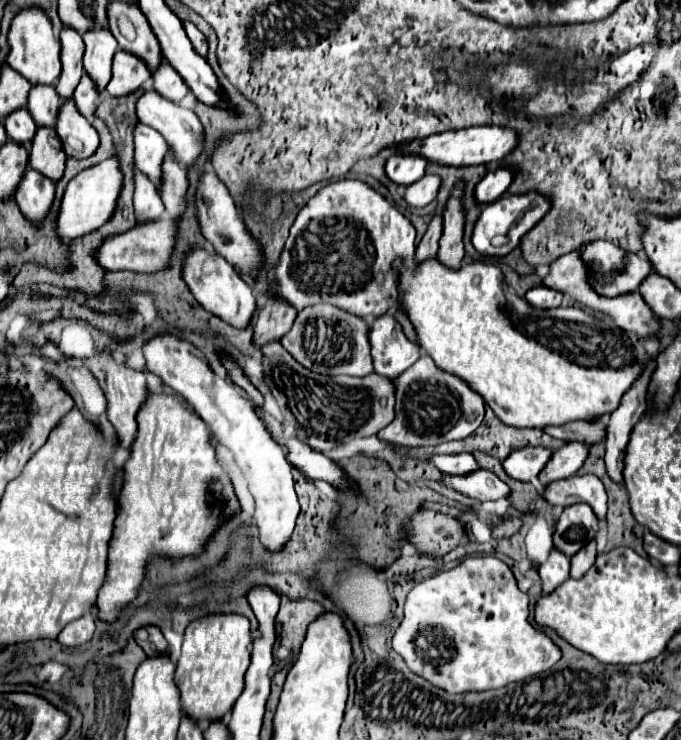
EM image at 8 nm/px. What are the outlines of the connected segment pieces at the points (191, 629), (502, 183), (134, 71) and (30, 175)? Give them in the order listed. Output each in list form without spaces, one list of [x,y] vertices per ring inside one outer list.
[[[209,614],[189,622],[177,662],[175,684],[181,690],[183,710],[191,718],[211,722],[233,708],[243,692],[243,676],[251,664],[251,644],[251,622],[243,614]]]
[[[497,168],[487,172],[487,176],[477,184],[475,188],[475,202],[477,204],[489,204],[495,202],[503,190],[507,190],[507,186],[513,180],[513,172],[509,168]]]
[[[117,50],[113,58],[113,76],[107,84],[107,92],[115,98],[121,98],[123,94],[131,94],[137,88],[141,88],[141,84],[145,84],[149,76],[149,68],[139,58],[123,50]]]
[[[29,168],[15,192],[15,202],[23,212],[23,216],[33,226],[39,226],[47,218],[53,200],[55,200],[55,184]]]

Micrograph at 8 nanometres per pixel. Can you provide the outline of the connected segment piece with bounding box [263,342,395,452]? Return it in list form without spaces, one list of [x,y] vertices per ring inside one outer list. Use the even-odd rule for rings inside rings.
[[[271,342],[263,346],[263,370],[265,370],[265,382],[269,384],[283,418],[295,426],[297,438],[307,442],[313,450],[329,452],[355,438],[377,434],[381,428],[385,428],[395,418],[395,382],[381,374],[373,372],[363,378],[323,376],[323,374],[311,372],[305,366],[297,364],[297,360],[281,346],[281,342]]]

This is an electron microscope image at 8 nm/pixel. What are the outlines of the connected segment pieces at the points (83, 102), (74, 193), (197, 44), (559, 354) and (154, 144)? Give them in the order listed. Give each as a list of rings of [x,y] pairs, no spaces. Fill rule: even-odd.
[[[83,74],[79,86],[75,88],[73,100],[75,100],[77,110],[79,110],[85,118],[91,118],[91,116],[95,114],[95,110],[97,110],[97,106],[95,106],[97,96],[99,96],[99,94],[97,94],[97,90],[95,90],[93,80],[91,80],[87,74]]]
[[[111,156],[91,168],[81,170],[65,190],[59,210],[59,234],[63,238],[79,238],[95,232],[99,226],[111,220],[111,214],[115,214],[121,190],[123,190],[123,172],[117,156]]]
[[[185,22],[183,26],[185,26],[185,32],[187,32],[187,36],[189,36],[189,40],[191,40],[195,52],[201,54],[203,58],[207,58],[207,38],[205,38],[197,28],[195,28],[195,24]]]
[[[433,258],[419,266],[405,266],[397,260],[395,266],[401,272],[399,304],[409,314],[421,348],[439,368],[457,374],[479,392],[495,416],[509,426],[563,426],[567,422],[591,422],[611,414],[623,394],[635,384],[635,378],[643,374],[643,366],[651,362],[651,354],[645,350],[643,340],[637,340],[637,334],[627,334],[617,326],[605,326],[581,308],[559,306],[539,310],[523,298],[509,294],[503,274],[495,264],[473,262],[451,270]]]
[[[145,124],[135,126],[135,166],[151,178],[157,192],[163,188],[163,160],[167,156],[167,144],[159,132]]]

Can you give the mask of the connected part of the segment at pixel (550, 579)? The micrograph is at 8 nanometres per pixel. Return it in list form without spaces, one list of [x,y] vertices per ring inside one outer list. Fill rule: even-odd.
[[[551,550],[547,562],[539,566],[539,576],[543,580],[543,592],[551,594],[555,586],[569,580],[569,568],[571,568],[569,558],[563,556],[559,550]]]

